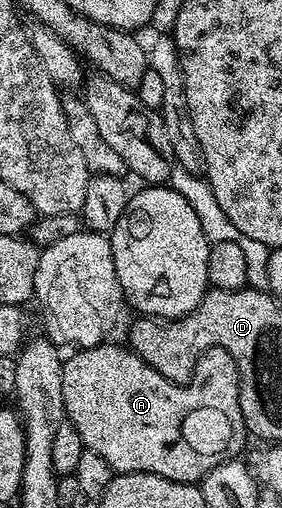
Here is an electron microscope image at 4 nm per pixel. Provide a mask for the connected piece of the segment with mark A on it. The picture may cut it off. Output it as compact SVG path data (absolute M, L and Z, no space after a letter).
M102 343L92 346L90 349L79 349L70 352L68 354L70 357L66 356L64 358L61 366L61 374L63 375L63 407L65 408L67 420L73 424L75 431L79 431L79 439L83 439L86 450L99 455L99 459L107 459L107 463L113 468L114 474L150 473L151 475L159 475L163 479L171 479L172 481L197 483L200 482L201 478L208 475L212 469L219 467L225 461L234 460L240 454L237 452L245 445L247 430L245 428L241 404L239 403L241 376L239 375L239 367L235 363L231 351L227 351L223 347L211 347L207 351L203 351L203 355L195 363L193 377L188 383L174 385L173 382L168 381L163 375L159 375L159 371L151 368L138 353L133 352L132 348L126 347L124 344L122 344L123 346L109 344Z

